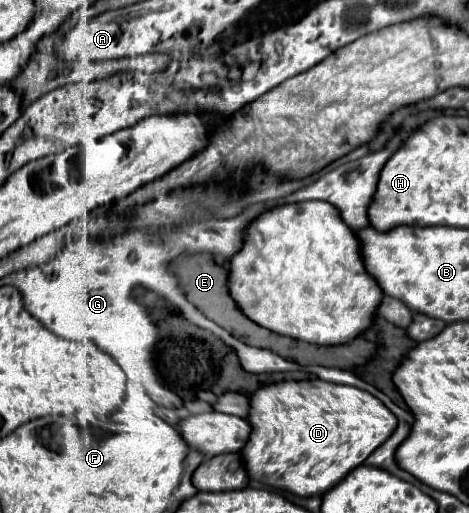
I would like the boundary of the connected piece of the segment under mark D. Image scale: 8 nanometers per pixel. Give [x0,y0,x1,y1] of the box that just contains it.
[242,380,396,496]

